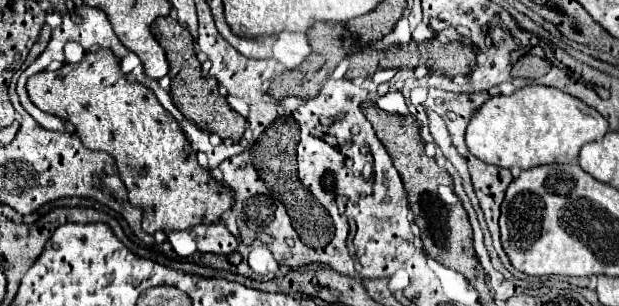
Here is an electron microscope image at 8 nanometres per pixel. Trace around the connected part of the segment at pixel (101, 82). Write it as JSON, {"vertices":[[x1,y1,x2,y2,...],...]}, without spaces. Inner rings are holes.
{"vertices":[[101,48,97,52,87,52,79,64,63,64,59,70,43,70,27,80,27,92,35,106,43,112,51,112,75,126,81,142,89,150,109,152,129,190,129,204,143,212,143,230,153,234,155,230,191,230,197,224,211,224,221,220,221,216,233,206,233,190,217,182,211,172,199,166,197,156,183,134,177,120,161,106,153,90,129,80,121,68,119,58,109,50]]}

